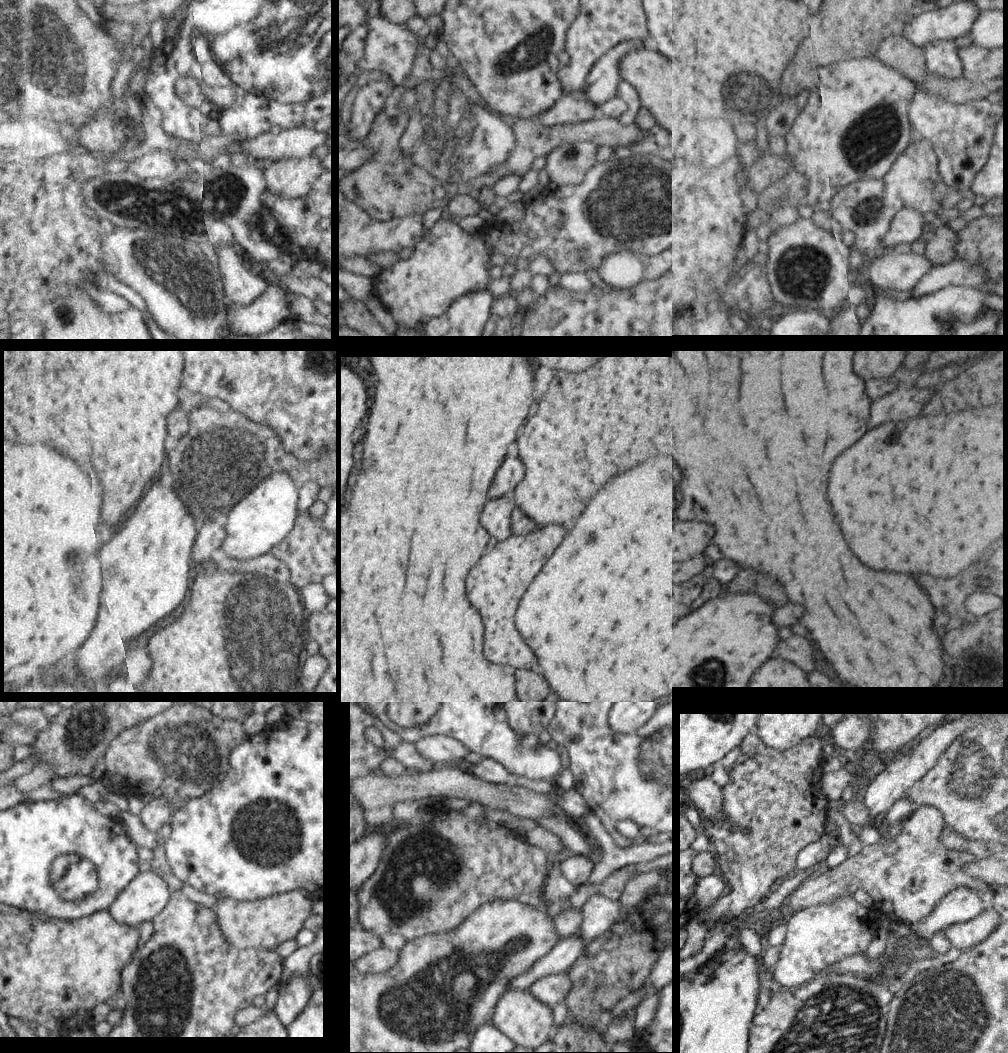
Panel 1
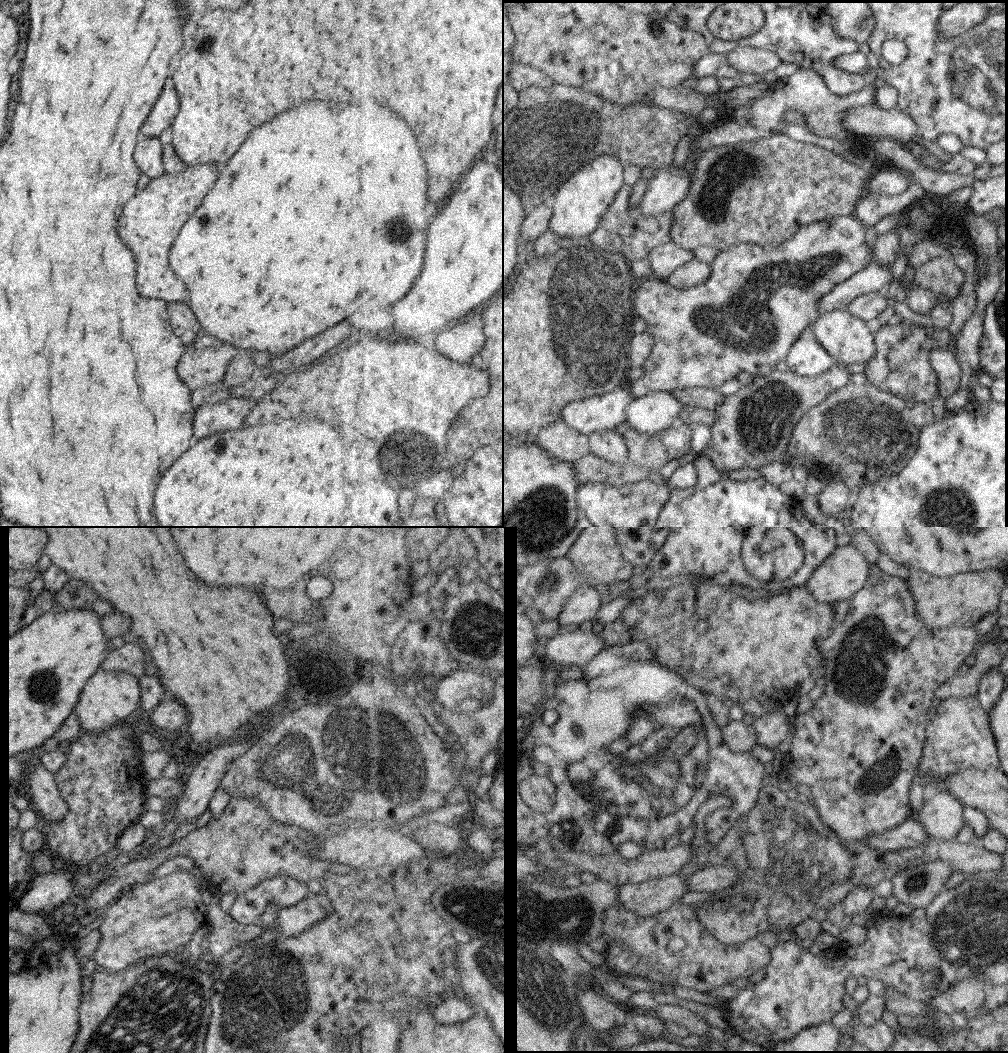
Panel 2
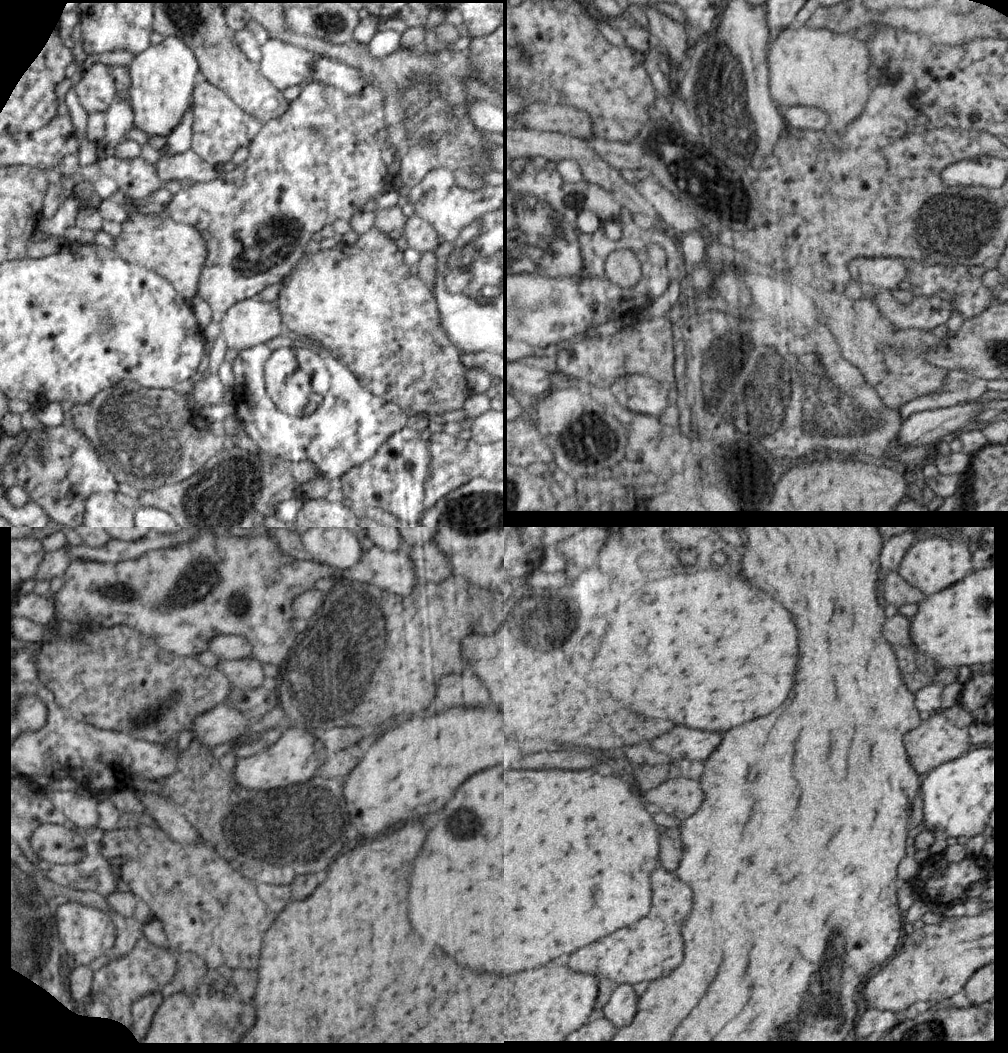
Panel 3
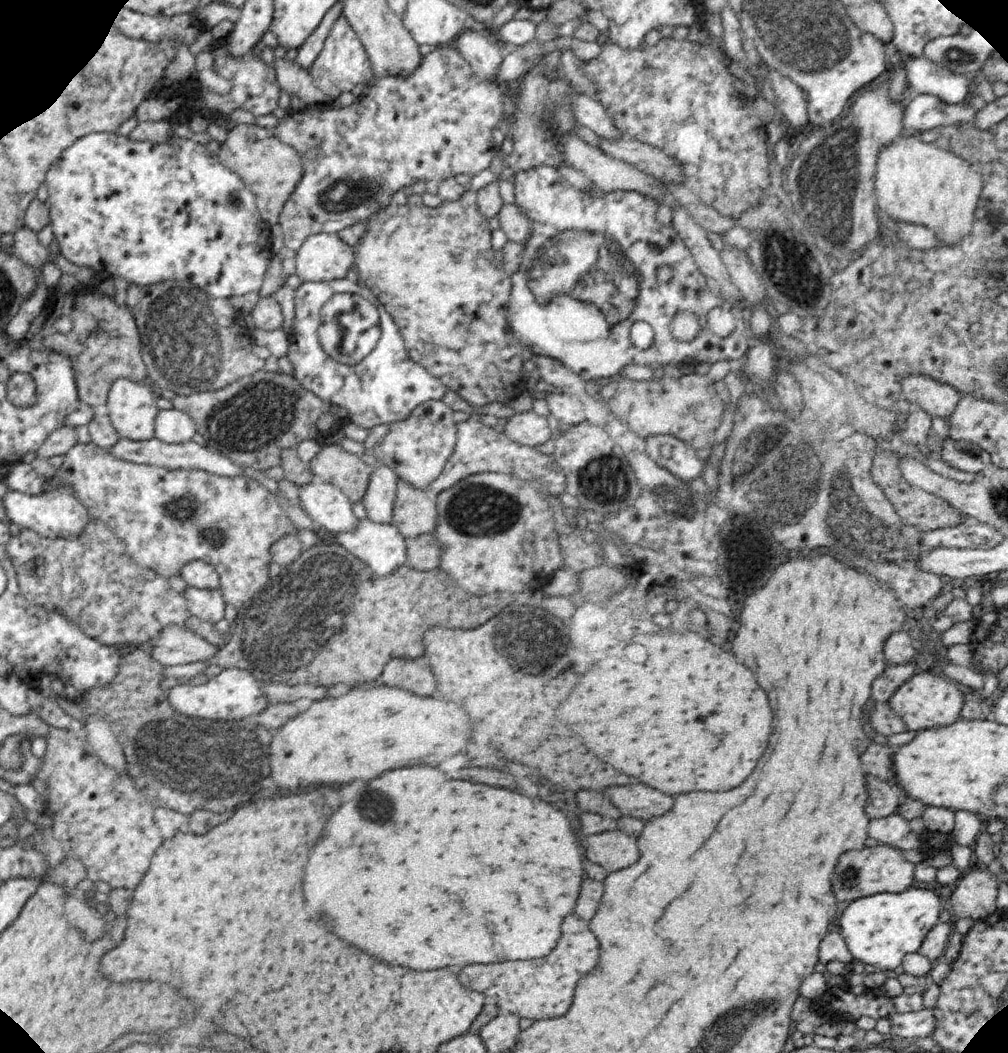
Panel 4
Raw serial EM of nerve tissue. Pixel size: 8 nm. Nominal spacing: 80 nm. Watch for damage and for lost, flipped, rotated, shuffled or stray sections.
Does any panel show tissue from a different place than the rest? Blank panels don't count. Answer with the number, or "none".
none

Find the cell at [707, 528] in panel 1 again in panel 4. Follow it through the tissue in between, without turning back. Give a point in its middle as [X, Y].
[883, 869]

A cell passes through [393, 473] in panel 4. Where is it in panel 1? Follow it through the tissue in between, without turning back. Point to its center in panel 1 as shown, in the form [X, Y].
[943, 59]

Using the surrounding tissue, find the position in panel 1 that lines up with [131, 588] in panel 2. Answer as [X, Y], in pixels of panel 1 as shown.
[792, 582]

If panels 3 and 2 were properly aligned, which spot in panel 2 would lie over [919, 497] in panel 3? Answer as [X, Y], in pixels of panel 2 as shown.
[159, 742]

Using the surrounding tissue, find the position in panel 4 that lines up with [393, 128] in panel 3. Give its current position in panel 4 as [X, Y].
[510, 111]

